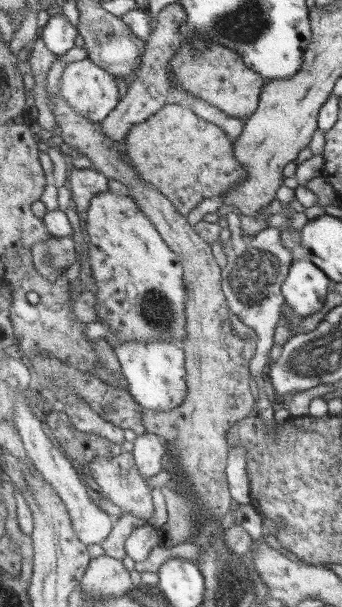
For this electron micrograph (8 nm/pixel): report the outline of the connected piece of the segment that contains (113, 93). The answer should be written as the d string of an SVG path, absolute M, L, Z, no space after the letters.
M89 57L74 63L65 63L59 79L59 94L69 103L75 111L88 117L92 121L103 122L120 103L120 89L118 83L109 71L96 65Z

